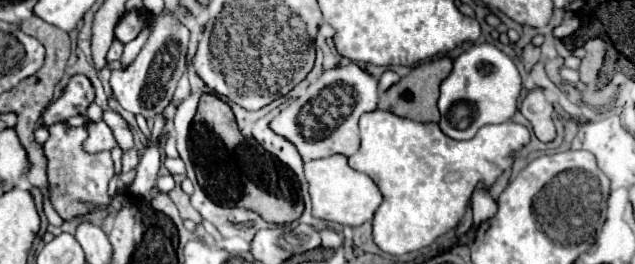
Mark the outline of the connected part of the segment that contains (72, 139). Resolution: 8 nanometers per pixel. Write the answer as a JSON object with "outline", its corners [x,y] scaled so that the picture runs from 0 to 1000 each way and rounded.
{"outline":[[[88,466],[76,481],[79,527],[69,549],[69,580],[76,595],[76,686],[79,686],[79,746],[82,777],[94,807],[98,830],[113,830],[120,814],[132,814],[145,792],[161,792],[173,769],[170,693],[180,670],[180,610],[170,572],[142,587],[129,572],[129,534],[135,527],[132,481],[104,481],[101,466]]]}

